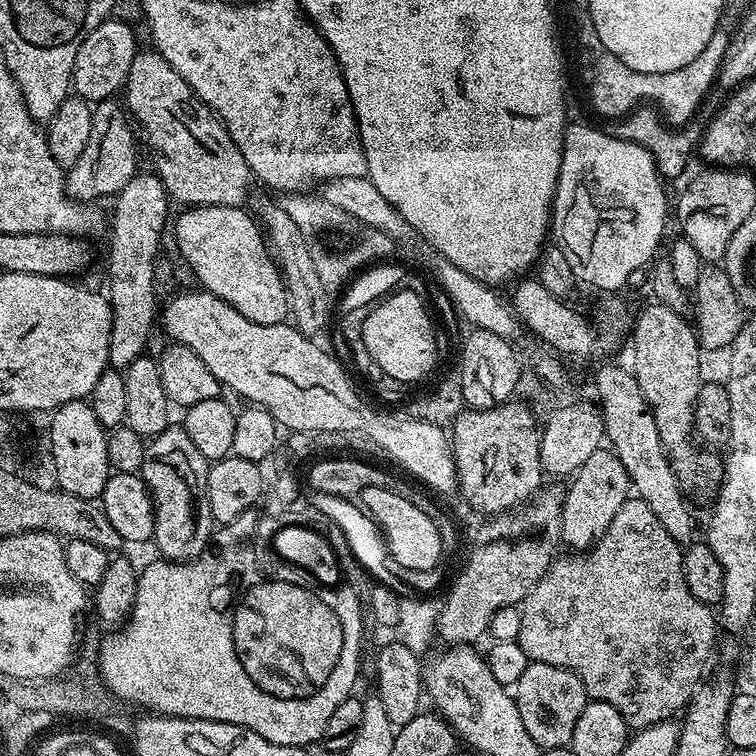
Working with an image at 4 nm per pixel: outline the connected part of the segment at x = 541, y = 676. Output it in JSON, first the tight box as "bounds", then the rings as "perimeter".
{"bounds":[514,662,590,750],"perimeter":[[[529,662],[526,670],[522,670],[522,678],[514,686],[514,699],[518,706],[518,714],[522,714],[522,726],[526,726],[526,734],[534,738],[534,742],[542,750],[546,748],[566,748],[571,745],[574,726],[578,723],[578,717],[590,699],[588,691],[582,686],[582,682],[573,672],[558,666]]]}

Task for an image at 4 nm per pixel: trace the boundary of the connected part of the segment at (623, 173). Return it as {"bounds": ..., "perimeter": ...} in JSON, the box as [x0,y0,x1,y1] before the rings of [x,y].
{"bounds":[550,122,670,292],"perimeter":[[[585,122],[569,123],[564,130],[564,149],[562,150],[562,166],[558,174],[556,183],[556,197],[552,200],[552,218],[550,221],[551,235],[556,235],[555,243],[560,246],[562,253],[566,256],[566,261],[570,264],[570,269],[576,275],[577,281],[581,285],[589,284],[592,288],[601,288],[604,292],[612,292],[615,288],[620,288],[652,255],[656,252],[656,247],[660,244],[660,239],[664,236],[664,223],[670,216],[670,200],[664,197],[665,181],[662,179],[659,170],[656,169],[654,158],[642,146],[634,142],[626,142],[622,138],[614,138],[611,131],[599,132],[596,128],[591,128]]]}

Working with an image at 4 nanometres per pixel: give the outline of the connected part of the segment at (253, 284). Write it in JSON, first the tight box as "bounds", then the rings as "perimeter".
{"bounds":[175,205,289,324],"perimeter":[[[224,205],[188,206],[176,220],[175,247],[179,249],[186,262],[193,267],[199,280],[199,287],[212,292],[222,302],[234,306],[242,318],[250,318],[250,322],[259,324],[283,324],[289,319],[287,290],[276,262],[272,260],[265,233],[261,225],[251,215],[244,213],[243,207]]]}

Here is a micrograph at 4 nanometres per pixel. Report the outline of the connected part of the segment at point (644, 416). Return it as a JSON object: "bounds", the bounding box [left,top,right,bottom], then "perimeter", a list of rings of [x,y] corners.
{"bounds":[596,364,694,546],"perimeter":[[[610,364],[601,368],[596,380],[596,390],[605,439],[622,462],[622,466],[625,466],[633,491],[657,515],[658,522],[666,527],[666,532],[675,541],[682,546],[690,544],[694,538],[692,518],[683,500],[685,497],[681,485],[678,484],[672,465],[664,454],[657,423],[654,422],[652,412],[647,409],[645,396],[642,394],[641,387],[638,386],[636,377],[627,367]]]}

